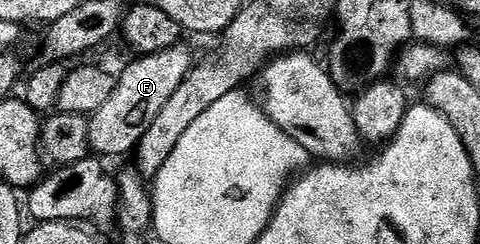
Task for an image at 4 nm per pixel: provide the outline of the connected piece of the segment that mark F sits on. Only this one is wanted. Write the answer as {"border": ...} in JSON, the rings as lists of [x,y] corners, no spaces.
{"border":[[[180,43],[160,53],[136,56],[135,62],[125,66],[123,74],[118,74],[113,95],[109,95],[109,99],[105,99],[105,103],[101,103],[99,110],[89,118],[87,143],[92,154],[108,159],[123,157],[126,153],[128,156],[134,150],[145,135],[149,123],[153,123],[161,107],[169,103],[169,95],[181,87],[193,68],[191,53],[185,45]]]}

